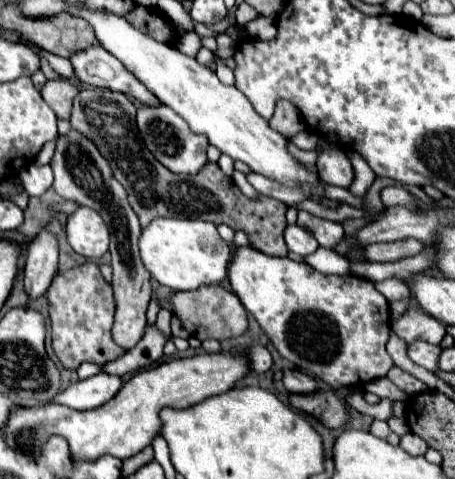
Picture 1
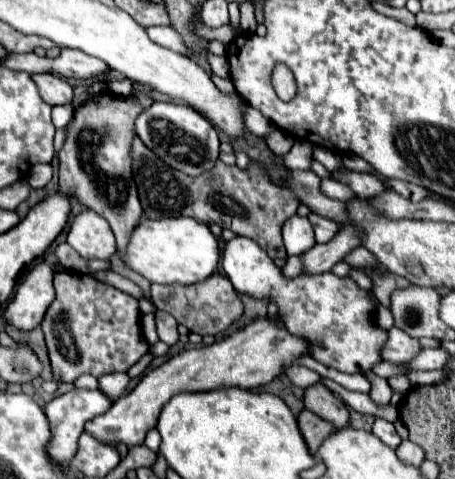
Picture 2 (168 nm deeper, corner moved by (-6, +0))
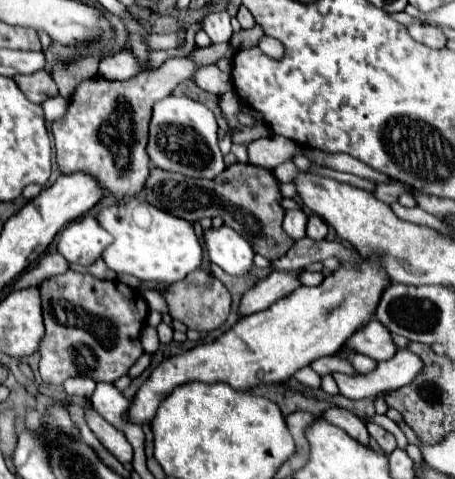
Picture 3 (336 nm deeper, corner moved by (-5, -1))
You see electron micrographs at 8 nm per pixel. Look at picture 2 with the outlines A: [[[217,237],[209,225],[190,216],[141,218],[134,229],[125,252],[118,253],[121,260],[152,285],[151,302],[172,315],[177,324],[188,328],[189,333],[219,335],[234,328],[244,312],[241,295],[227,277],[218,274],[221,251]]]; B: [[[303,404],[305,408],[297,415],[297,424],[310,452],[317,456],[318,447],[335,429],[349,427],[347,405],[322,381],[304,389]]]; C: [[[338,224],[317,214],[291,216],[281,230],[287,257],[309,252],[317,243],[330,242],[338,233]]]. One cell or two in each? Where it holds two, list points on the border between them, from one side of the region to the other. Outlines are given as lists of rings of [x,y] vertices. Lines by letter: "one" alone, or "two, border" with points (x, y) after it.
A: two, border (216, 273), (188, 285), (152, 283)
B: two, border (305, 408), (314, 411), (329, 421), (335, 428)
C: two, border (307, 216), (307, 220), (312, 226), (316, 243)

